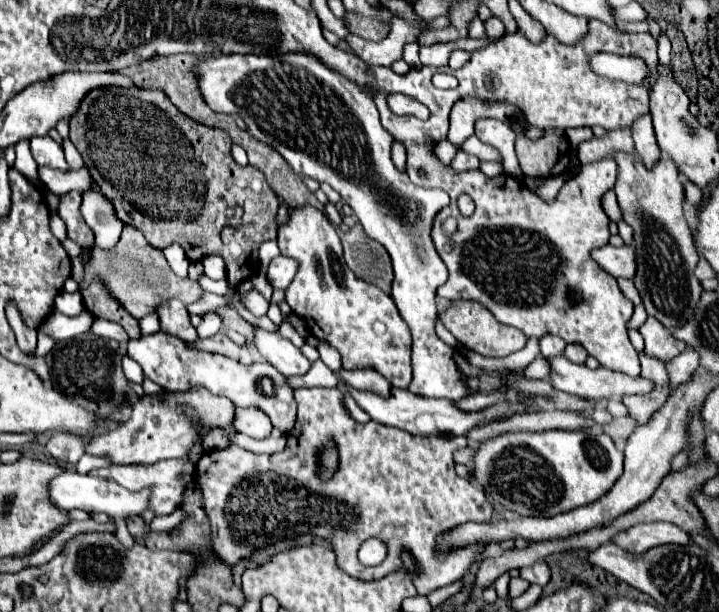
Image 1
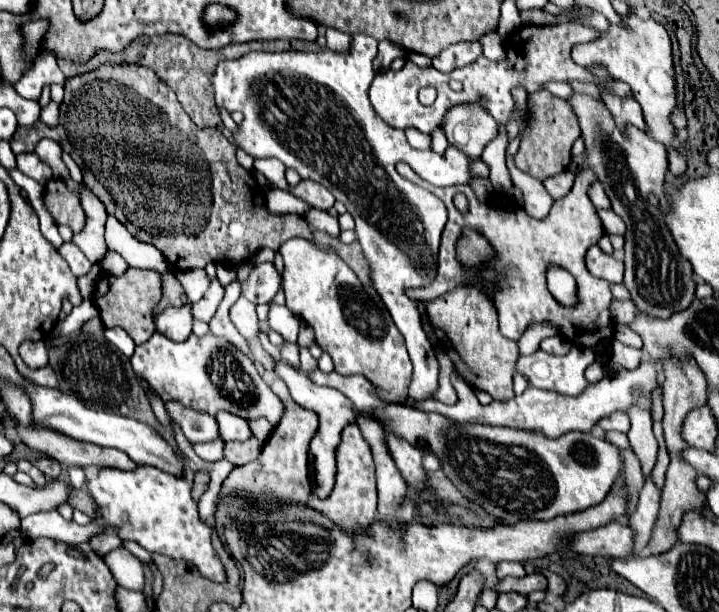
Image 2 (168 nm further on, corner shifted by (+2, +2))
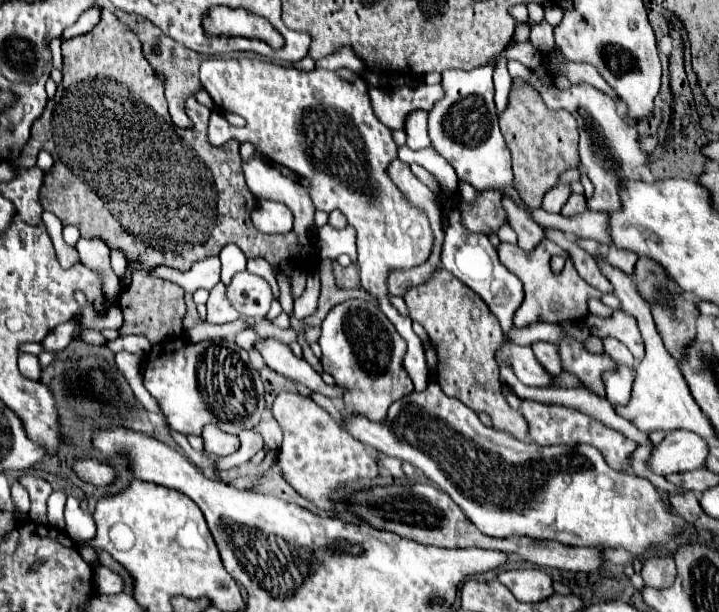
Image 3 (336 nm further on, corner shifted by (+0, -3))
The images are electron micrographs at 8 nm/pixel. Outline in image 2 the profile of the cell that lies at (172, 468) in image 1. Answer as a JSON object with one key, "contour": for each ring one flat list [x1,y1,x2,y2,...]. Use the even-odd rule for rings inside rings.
{"contour":[[137,466,133,470,103,468,87,482,87,492,97,504,97,518,91,524,78,525,65,520,57,510,51,510,23,518,21,532,25,538,45,537,75,546,103,534,105,528,117,528,117,536,123,542,133,540,151,554,157,552,179,562,191,562,203,578,221,584,227,580,227,574,211,544,213,526,207,526,199,518,197,502,191,496,191,482,193,480,175,480,175,476,167,476,167,472,147,466]]}

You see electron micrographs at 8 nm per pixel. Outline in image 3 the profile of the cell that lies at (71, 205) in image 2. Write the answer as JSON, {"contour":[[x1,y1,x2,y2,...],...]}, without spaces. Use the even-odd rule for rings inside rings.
{"contour":[[101,9,101,21,93,31,73,37,61,45,63,49,63,83,57,87,55,99,47,101,43,115,33,123,29,145,23,151,45,149,53,155,53,171,45,177,41,187,41,207,55,213,63,225,75,225,81,237,103,237,109,247,127,251,127,259,139,267,133,273,133,283,121,291,123,325,119,331,125,335,143,335,155,345,165,337,181,335,181,319,186,313,184,292,171,281,153,279,147,271,155,265,167,265,187,271,193,263,215,257,219,251,235,243,247,257,263,257,271,265,279,265,279,257,299,257,299,237,289,231,285,235,263,235,251,221,257,199,249,193,245,177,241,173,239,143,229,141,221,147,213,147,207,137,207,125,211,111,199,105,195,99,187,99,187,115,193,121,191,129,179,129,173,125,167,99,163,93,163,81,151,69,141,53,141,43,117,17]]}

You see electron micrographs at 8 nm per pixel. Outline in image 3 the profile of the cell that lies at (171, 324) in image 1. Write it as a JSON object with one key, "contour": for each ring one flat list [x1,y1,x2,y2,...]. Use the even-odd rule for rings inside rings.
{"contour":[[221,281,211,289,211,295,207,301,207,319,205,319,211,325,229,323,229,321,235,321,239,317,239,313,229,305,225,289,227,287]]}

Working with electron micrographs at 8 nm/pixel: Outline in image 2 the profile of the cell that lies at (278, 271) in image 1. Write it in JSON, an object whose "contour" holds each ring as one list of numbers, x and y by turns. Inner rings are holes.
{"contour":[[273,264,255,266,247,280,241,282,241,294,253,304,269,304,277,294,281,284,281,276,277,274]]}

